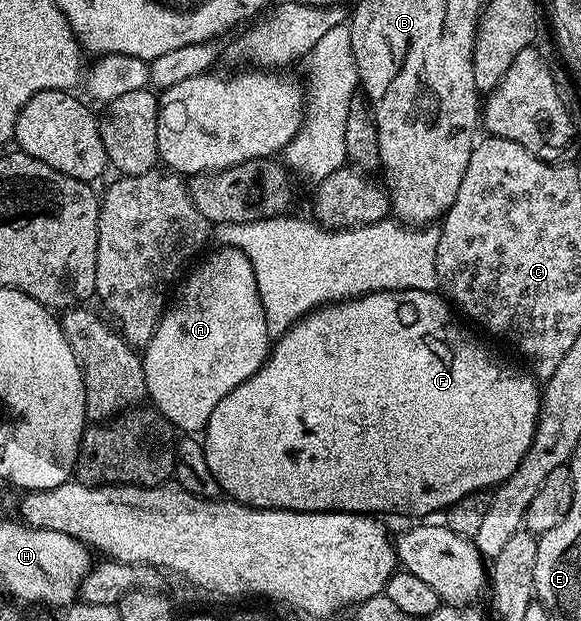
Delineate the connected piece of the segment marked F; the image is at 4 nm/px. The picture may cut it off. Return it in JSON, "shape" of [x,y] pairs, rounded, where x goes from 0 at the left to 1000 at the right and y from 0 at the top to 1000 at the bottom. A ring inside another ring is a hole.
{"shape":[[[682,467],[680,470],[635,470],[632,477],[618,477],[606,483],[583,483],[580,490],[565,490],[552,496],[542,496],[540,501],[527,509],[516,510],[487,541],[477,543],[477,548],[465,562],[463,573],[458,575],[458,581],[448,589],[448,596],[441,596],[441,602],[434,602],[434,609],[413,615],[413,622],[406,622],[406,628],[399,628],[399,634],[392,634],[392,641],[379,641],[379,654],[372,654],[372,660],[365,660],[365,673],[358,673],[351,700],[344,710],[356,738],[358,755],[361,755],[365,770],[372,773],[380,791],[394,804],[406,805],[427,818],[487,818],[489,821],[503,821],[504,824],[620,824],[625,828],[687,824],[692,831],[733,834],[738,833],[733,831],[738,824],[756,823],[754,826],[759,826],[762,821],[778,816],[785,808],[792,808],[792,802],[814,799],[836,789],[830,786],[845,784],[843,787],[849,787],[852,783],[871,775],[885,762],[888,750],[895,750],[902,731],[909,731],[909,725],[916,718],[916,705],[926,684],[926,659],[933,654],[929,618],[910,597],[905,597],[907,601],[897,599],[895,594],[883,593],[878,586],[862,586],[857,581],[855,570],[840,556],[828,554],[806,530],[793,528],[781,517],[780,507],[783,509],[783,504],[778,501],[776,491],[752,469]]]}

